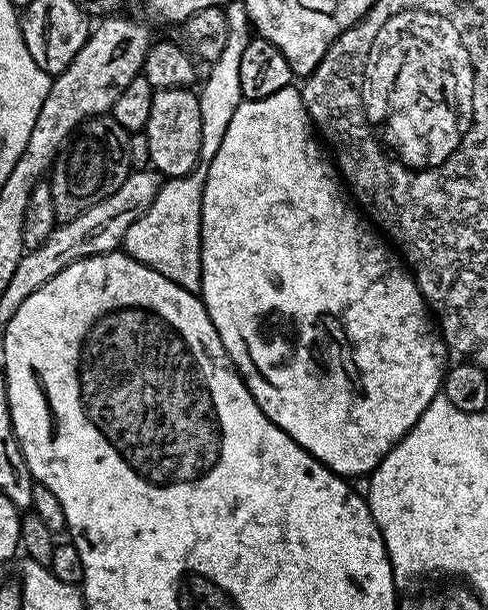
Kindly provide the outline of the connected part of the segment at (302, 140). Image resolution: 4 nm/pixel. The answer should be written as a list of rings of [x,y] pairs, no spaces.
[[[298,86],[286,87],[264,99],[249,99],[240,103],[237,113],[233,113],[233,121],[229,121],[229,129],[225,129],[225,141],[221,141],[217,157],[213,157],[207,167],[199,230],[199,252],[203,266],[201,298],[221,337],[221,345],[225,345],[227,355],[235,364],[235,369],[247,388],[251,390],[259,408],[286,435],[293,437],[297,445],[305,448],[314,459],[324,463],[335,474],[367,477],[403,440],[407,431],[413,429],[421,413],[425,413],[427,406],[440,394],[443,377],[449,366],[449,348],[437,330],[436,320],[429,314],[429,304],[419,292],[414,274],[390,246],[387,248],[383,244],[384,236],[353,206],[352,200],[341,186],[336,164],[329,158],[328,152],[326,155],[319,148],[318,142],[320,140],[311,118],[307,116]]]

